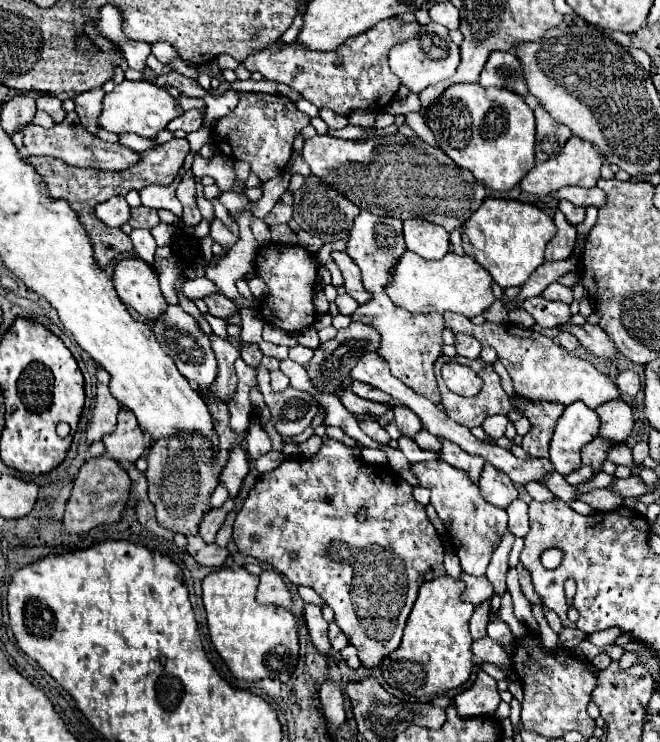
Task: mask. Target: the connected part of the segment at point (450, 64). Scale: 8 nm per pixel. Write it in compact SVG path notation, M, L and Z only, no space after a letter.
M423 24L421 32L397 46L391 48L389 52L389 66L391 70L399 76L399 80L411 90L411 92L421 92L427 86L433 86L441 80L447 80L455 74L459 66L459 46L449 38L449 32L439 26L439 24Z

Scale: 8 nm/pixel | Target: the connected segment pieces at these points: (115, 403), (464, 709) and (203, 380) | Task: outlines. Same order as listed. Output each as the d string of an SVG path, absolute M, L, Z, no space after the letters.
M103 368L97 370L97 394L95 394L95 408L93 418L89 420L89 428L85 432L87 442L101 440L105 434L111 434L117 424L117 414L121 410L119 400L115 400L109 392L109 372Z
M479 670L473 686L455 698L457 714L461 718L479 718L479 716L493 716L495 714L501 698L499 698L495 680L493 680L493 684L491 684L491 680L493 678L487 672Z
M179 304L167 306L167 310L161 314L161 318L151 322L151 330L153 330L157 342L161 344L161 348L165 350L165 354L169 354L173 358L177 370L195 388L207 388L215 380L215 376L217 376L217 360L215 360L215 354L211 350L209 336L199 328L199 322L191 314L187 314Z

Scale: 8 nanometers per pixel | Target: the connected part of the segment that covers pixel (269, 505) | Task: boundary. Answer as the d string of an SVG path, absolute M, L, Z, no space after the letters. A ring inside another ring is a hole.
M327 440L321 450L313 456L313 458L305 458L305 456L297 456L297 458L287 458L283 460L275 470L267 472L267 474L261 474L257 484L253 486L253 490L249 492L241 512L237 514L235 518L235 528L233 528L233 540L239 548L239 552L247 554L247 556L253 556L265 564L269 564L271 568L279 570L283 576L287 576L287 580L291 580L295 586L311 586L323 600L325 604L333 610L335 614L335 624L347 634L349 642L359 650L359 660L363 666L367 668L373 668L377 666L387 654L391 654L393 650L399 648L401 644L401 634L403 634L403 628L405 628L405 622L407 622L407 616L417 600L417 594L419 594L419 586L429 582L429 580L435 580L439 576L445 574L445 568L443 568L443 544L433 528L433 524L429 522L427 518L427 512L425 512L425 506L417 504L413 500L413 486L407 484L399 474L395 474L389 466L373 466L373 464L367 464L361 456L355 456L345 444L337 442L337 440ZM359 510L365 510L365 520L359 522L357 520L357 512ZM291 552L297 552L297 560L291 560Z

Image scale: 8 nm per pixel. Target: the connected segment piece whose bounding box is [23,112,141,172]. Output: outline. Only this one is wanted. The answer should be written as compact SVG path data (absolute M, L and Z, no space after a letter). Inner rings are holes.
M69 112L67 118L61 124L55 124L53 128L45 130L41 126L35 124L27 124L23 128L25 140L25 152L29 156L53 156L53 158L61 158L63 162L71 164L71 166L81 166L81 168L97 168L97 170L113 170L113 172L121 172L131 168L133 164L137 164L141 160L141 154L123 146L123 144L109 144L103 142L95 136L91 136L79 122L77 112Z

